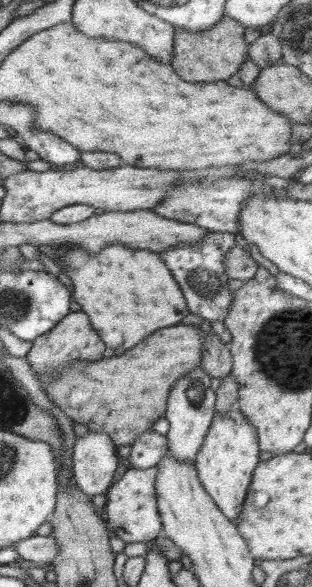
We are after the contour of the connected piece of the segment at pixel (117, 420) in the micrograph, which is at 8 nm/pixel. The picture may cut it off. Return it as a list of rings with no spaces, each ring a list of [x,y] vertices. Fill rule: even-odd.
[[[178,323],[151,332],[120,356],[68,364],[58,370],[52,382],[46,376],[36,378],[42,391],[74,424],[82,424],[90,432],[106,434],[117,448],[132,444],[136,436],[150,432],[152,424],[164,418],[172,384],[199,366],[202,343],[201,330]]]

